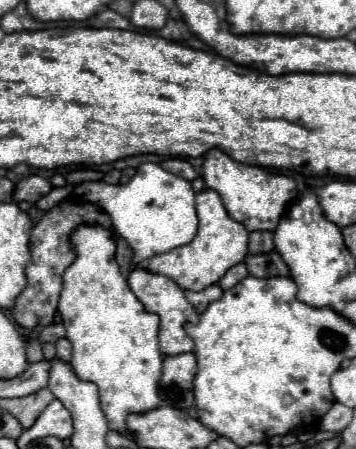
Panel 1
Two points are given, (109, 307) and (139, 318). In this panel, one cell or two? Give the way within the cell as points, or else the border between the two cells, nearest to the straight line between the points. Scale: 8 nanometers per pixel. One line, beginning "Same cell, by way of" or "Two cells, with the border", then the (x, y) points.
Same cell, by way of (124, 313)

